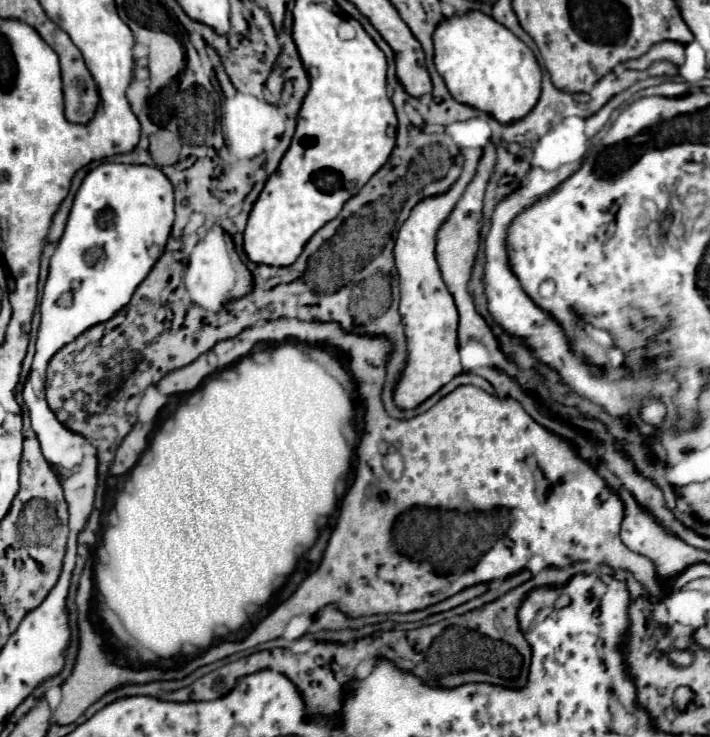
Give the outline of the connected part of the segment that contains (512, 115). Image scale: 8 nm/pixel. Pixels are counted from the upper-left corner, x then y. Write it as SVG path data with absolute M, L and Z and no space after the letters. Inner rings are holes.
M480 11L444 19L436 27L434 63L458 103L480 109L498 123L522 119L538 103L542 71L534 53L512 31Z

